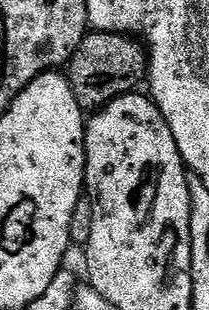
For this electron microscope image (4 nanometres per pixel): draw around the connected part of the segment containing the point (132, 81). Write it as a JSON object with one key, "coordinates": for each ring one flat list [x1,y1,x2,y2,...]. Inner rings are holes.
{"coordinates":[[89,31,66,65,74,98,85,110,99,110,120,96,135,93,143,80,145,83,149,72,150,61,145,45,122,32]]}

